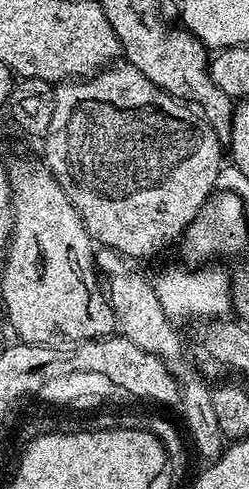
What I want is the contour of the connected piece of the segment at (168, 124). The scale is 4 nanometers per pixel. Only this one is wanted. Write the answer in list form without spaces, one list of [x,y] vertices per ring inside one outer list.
[[[115,64],[82,80],[68,80],[56,85],[53,124],[49,124],[49,132],[45,136],[45,142],[47,142],[45,165],[50,170],[51,175],[61,184],[65,196],[69,196],[73,208],[77,208],[77,212],[92,239],[99,246],[113,248],[132,260],[151,258],[154,254],[165,249],[174,238],[179,237],[180,239],[184,235],[189,223],[199,214],[199,209],[207,203],[207,199],[212,194],[216,193],[217,176],[223,171],[225,165],[224,143],[217,136],[217,132],[213,132],[209,120],[205,120],[202,113],[192,103],[174,98],[172,94],[165,92],[157,84],[153,84],[153,80],[147,80],[145,76],[141,76],[141,72],[137,72],[137,68],[126,64]]]

